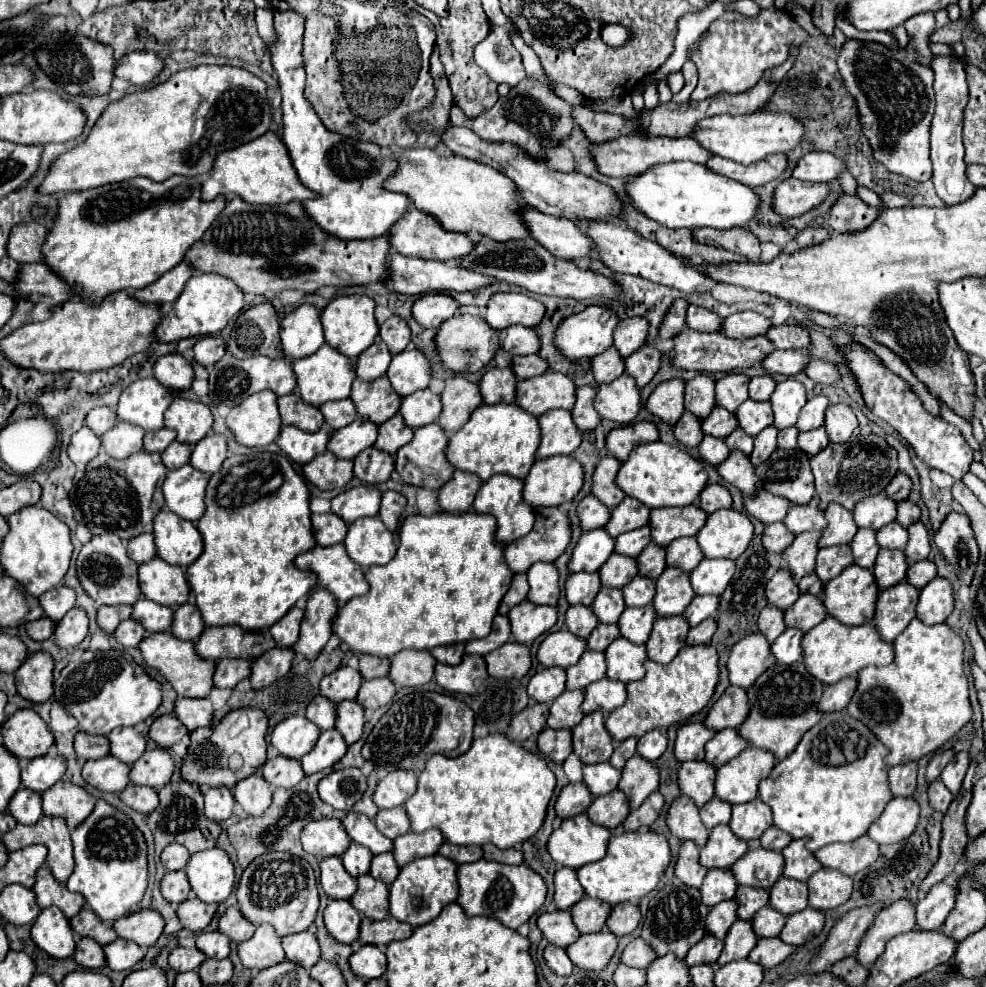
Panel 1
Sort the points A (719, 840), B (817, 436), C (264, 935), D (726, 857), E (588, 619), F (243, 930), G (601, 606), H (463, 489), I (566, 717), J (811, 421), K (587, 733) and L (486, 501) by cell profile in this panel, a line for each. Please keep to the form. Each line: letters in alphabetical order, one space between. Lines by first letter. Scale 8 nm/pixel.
A D
B
C
E
F
G
H
I
J
K
L

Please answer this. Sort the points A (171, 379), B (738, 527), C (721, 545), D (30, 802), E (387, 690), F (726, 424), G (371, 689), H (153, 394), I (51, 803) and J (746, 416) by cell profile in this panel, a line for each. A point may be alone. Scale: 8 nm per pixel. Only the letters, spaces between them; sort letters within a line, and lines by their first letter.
A
B C
D
E G
F
H
I
J

